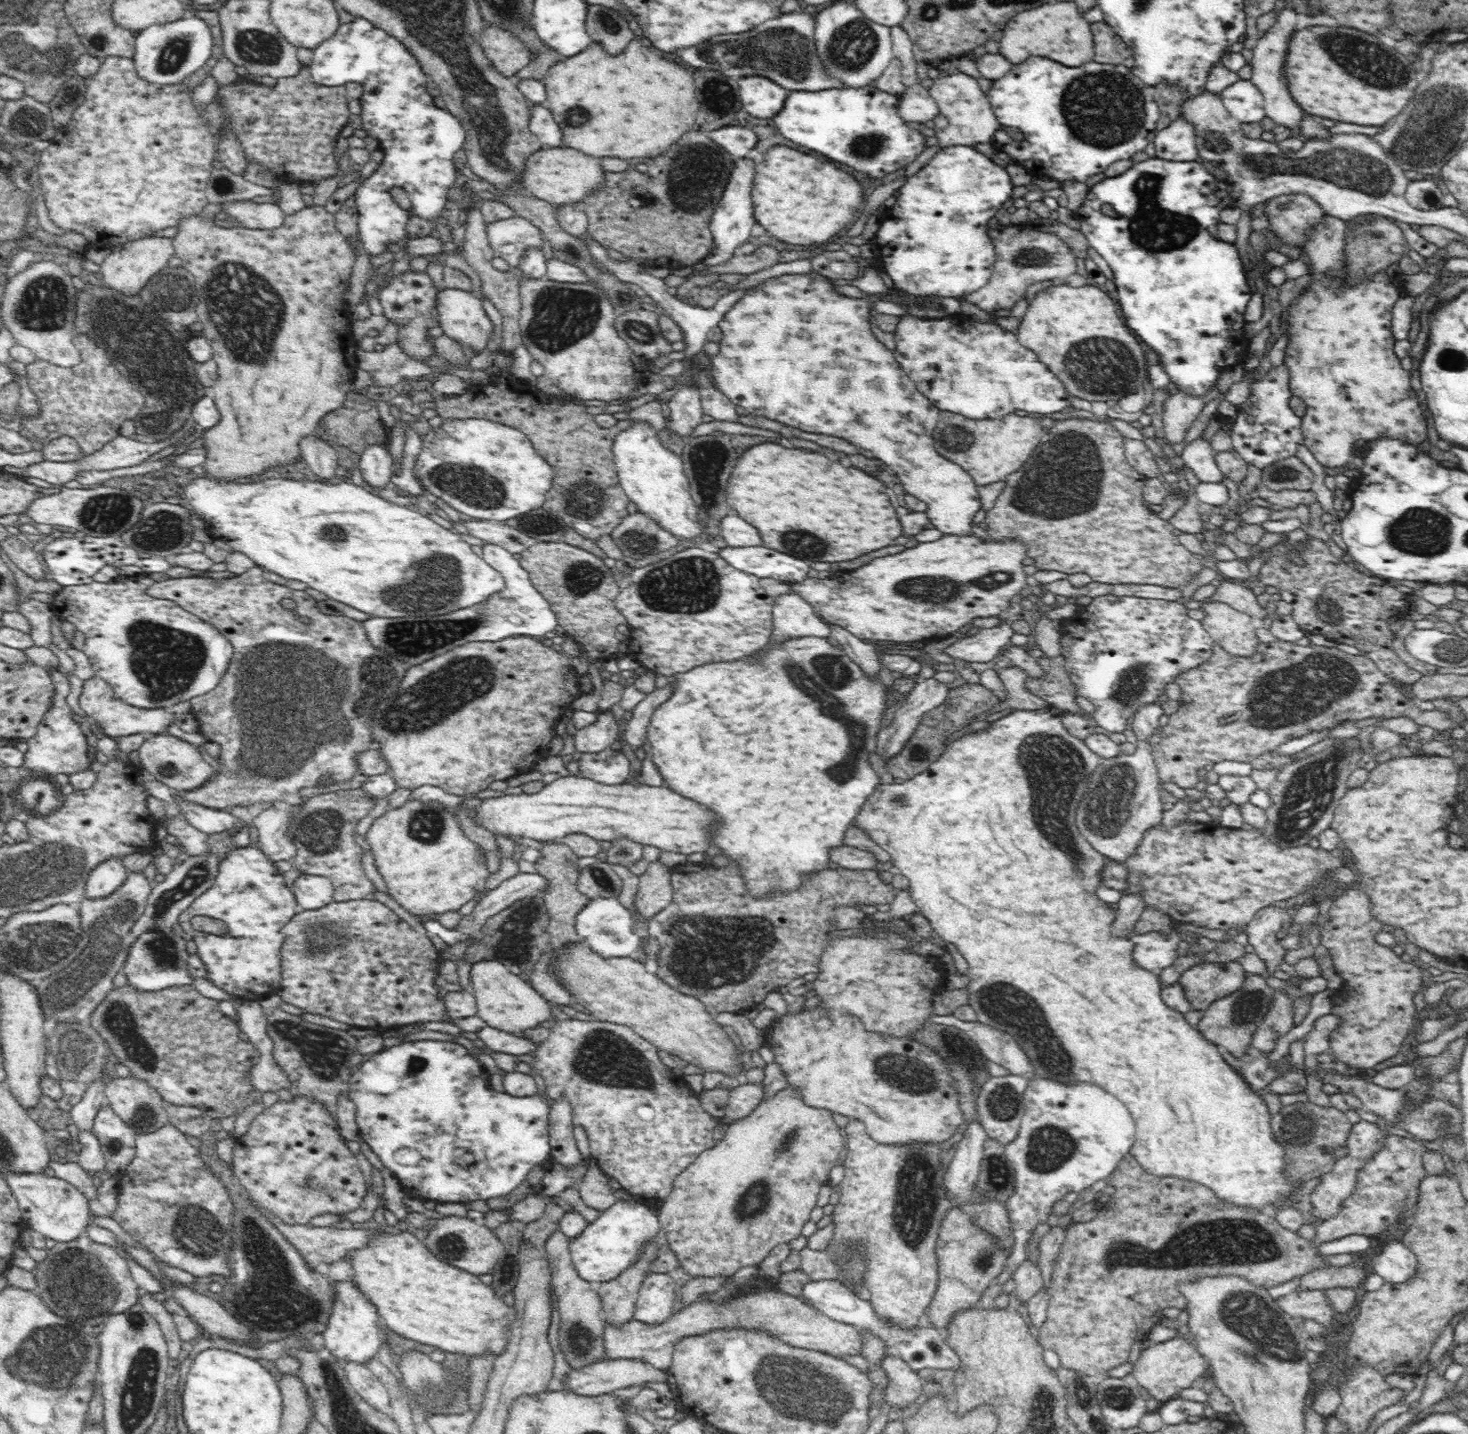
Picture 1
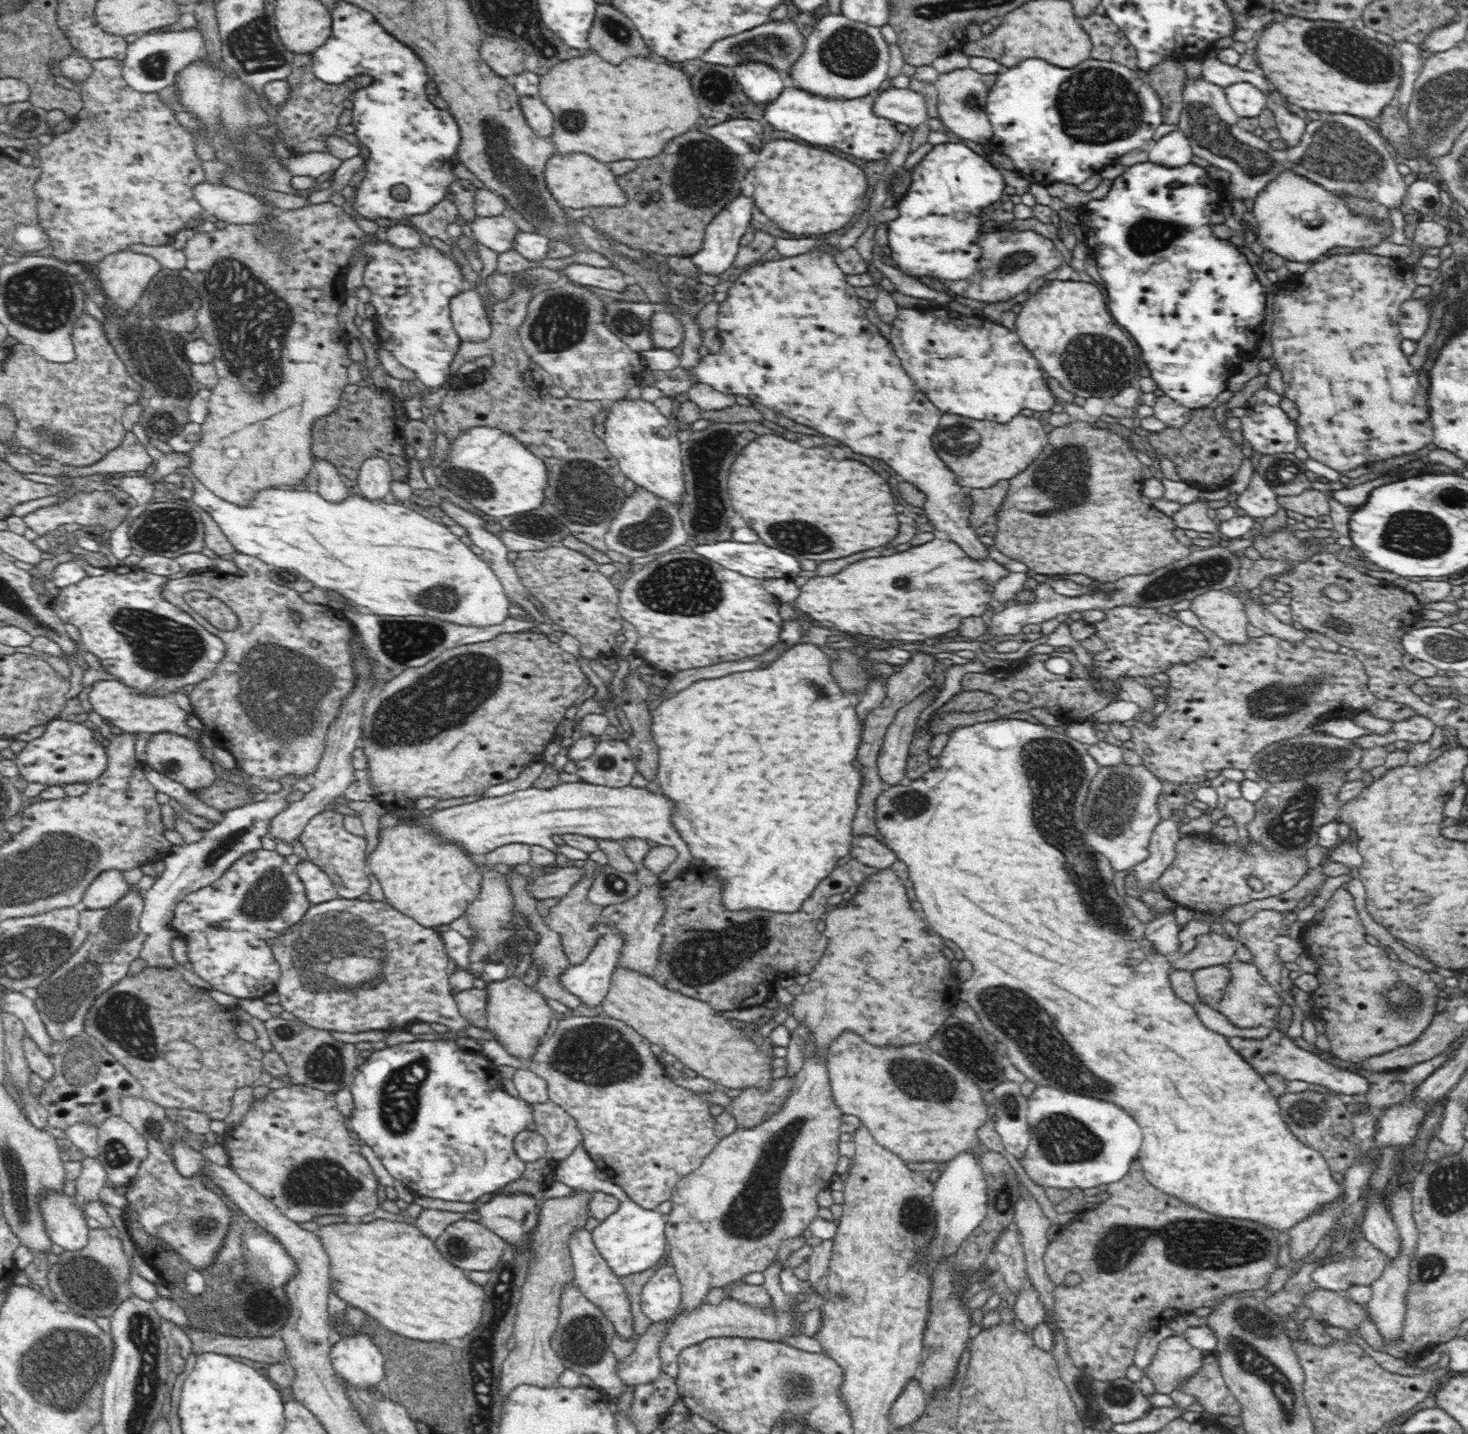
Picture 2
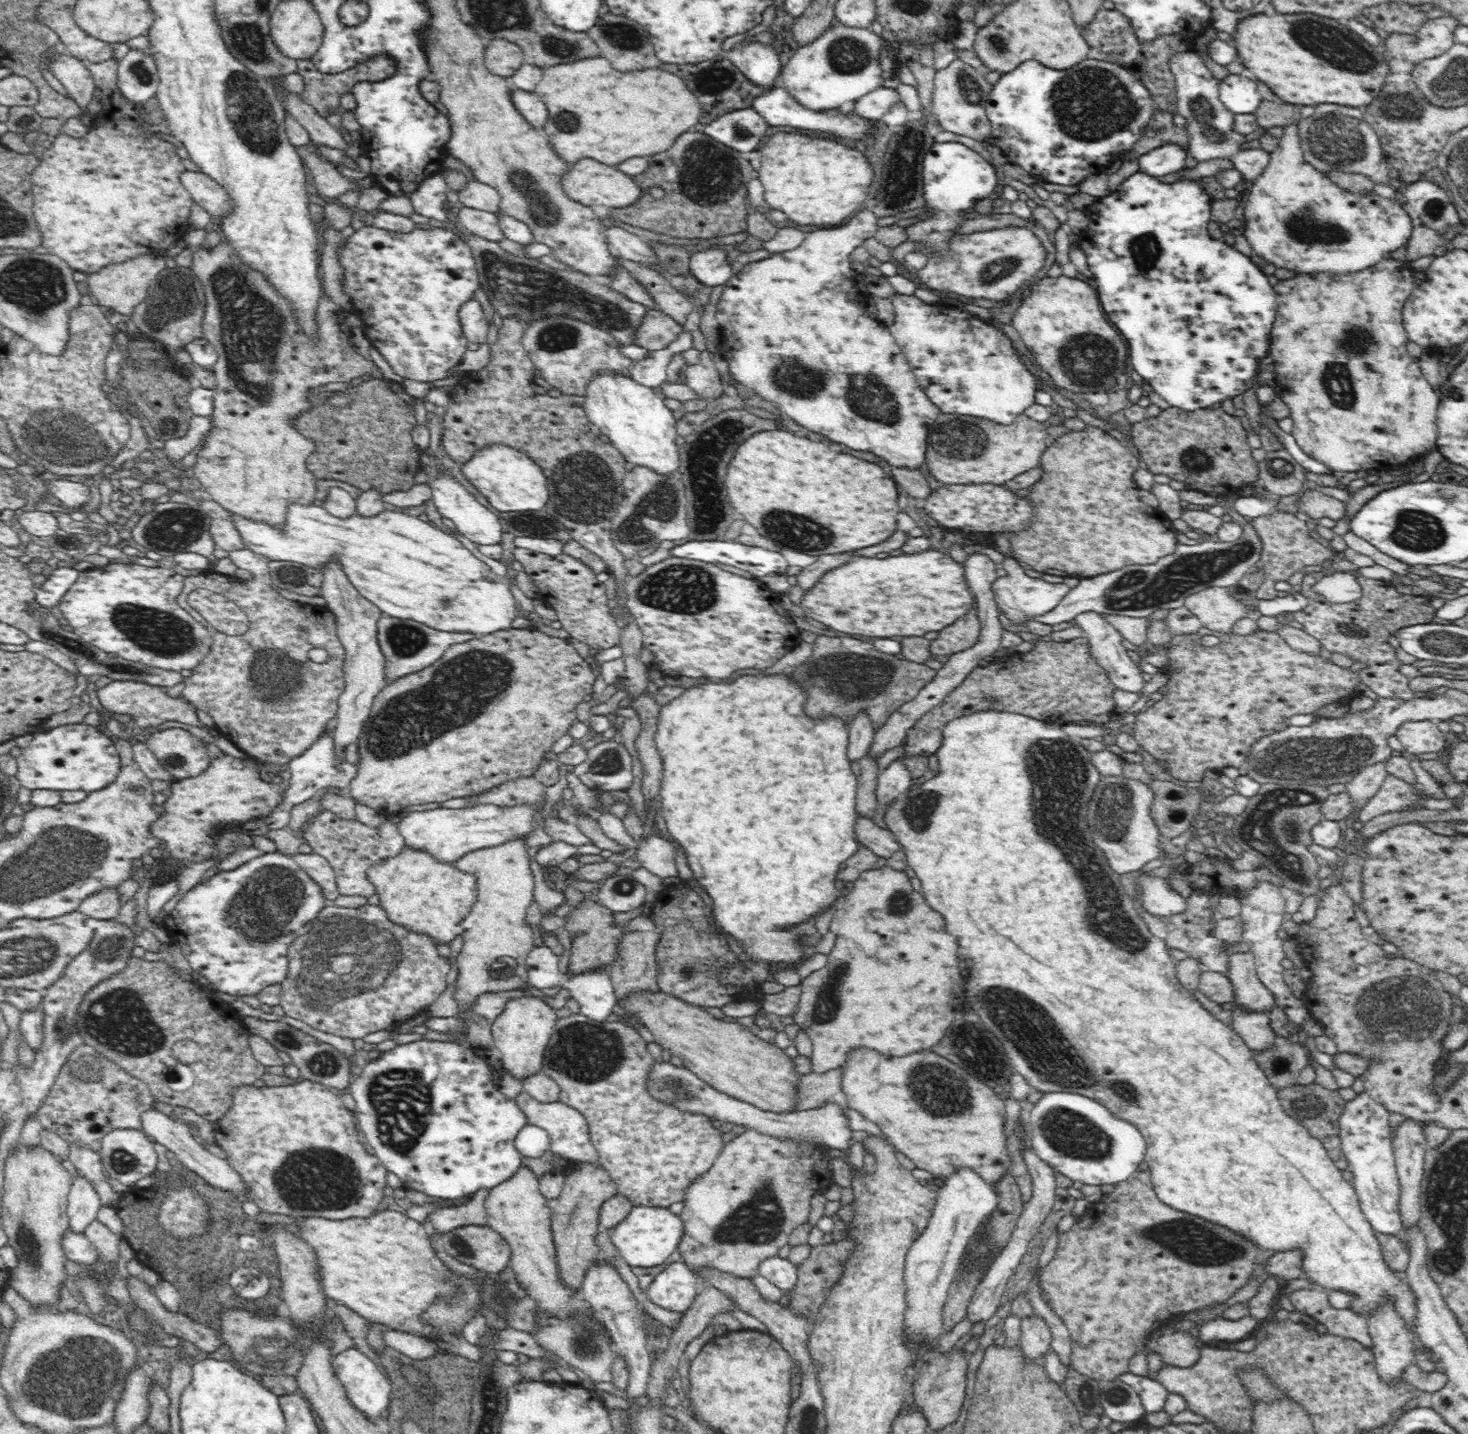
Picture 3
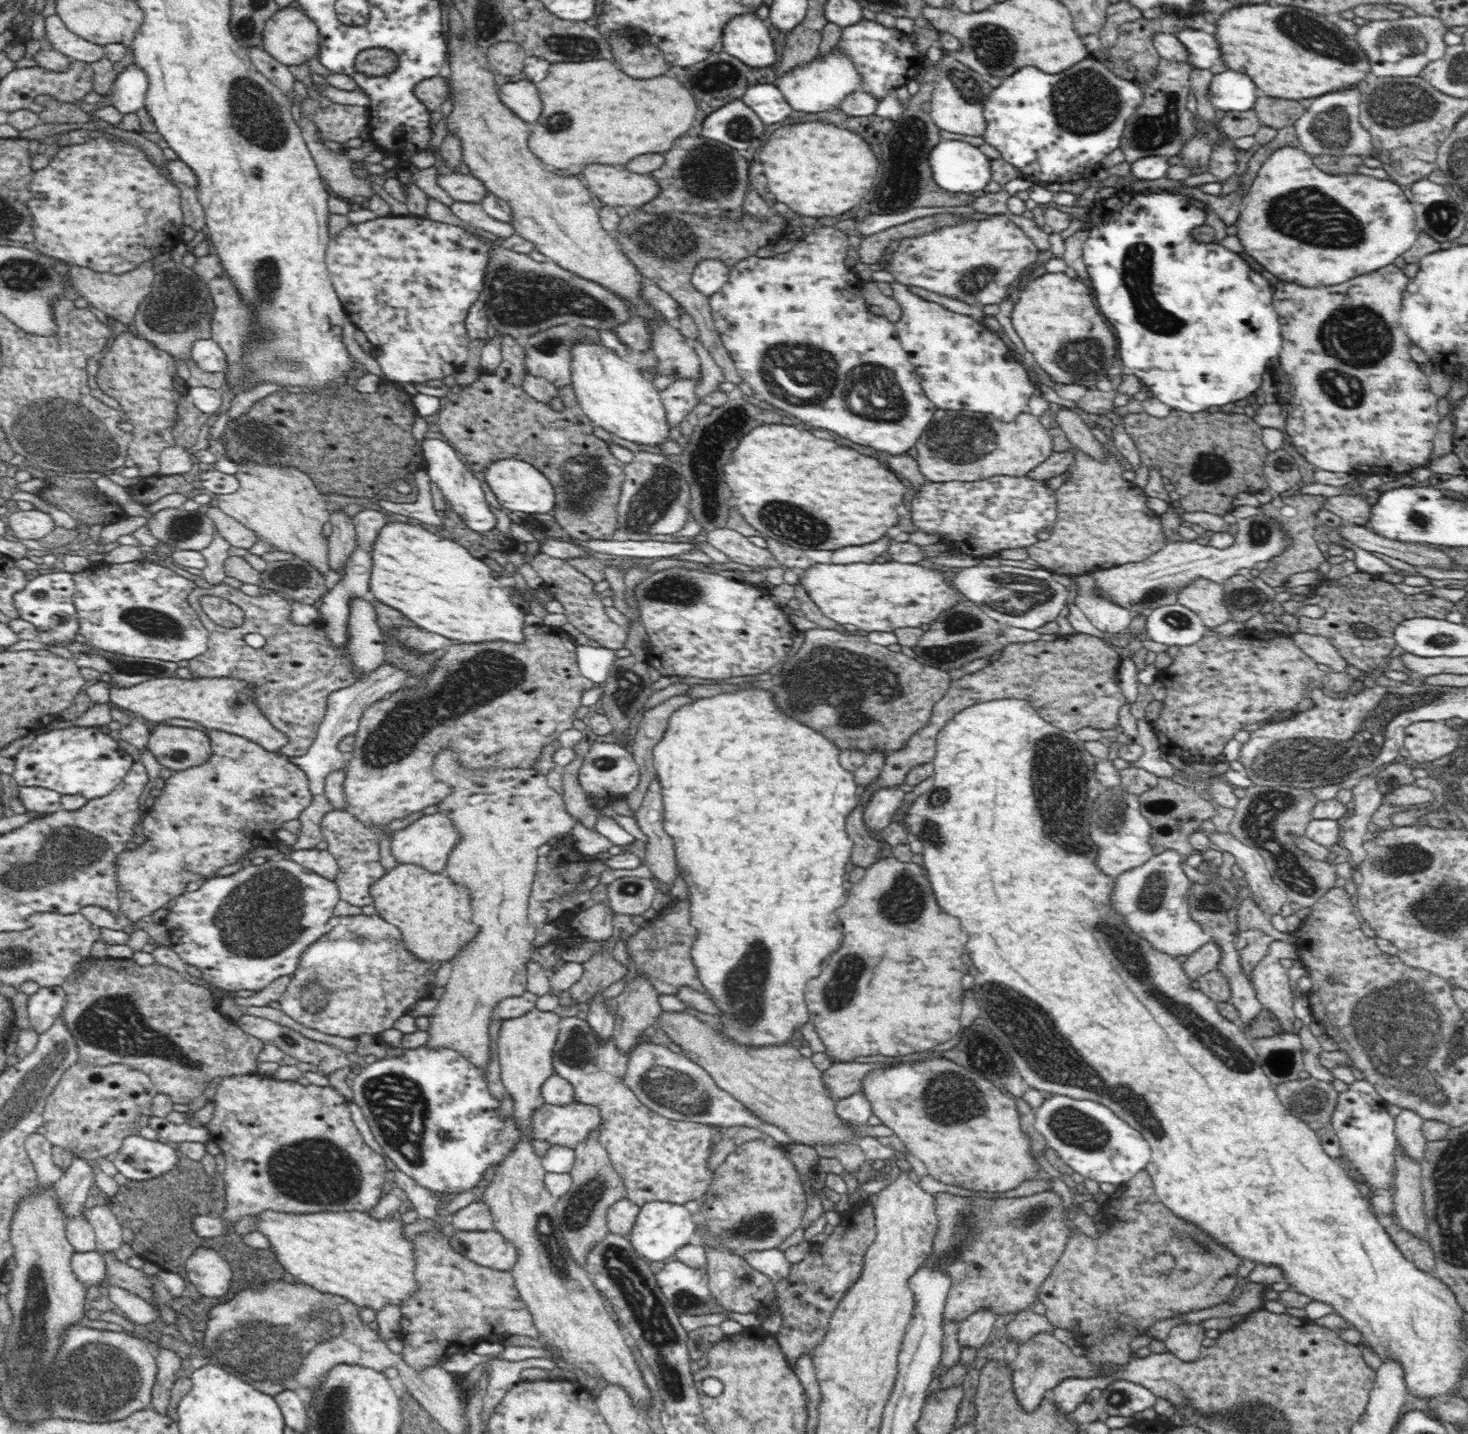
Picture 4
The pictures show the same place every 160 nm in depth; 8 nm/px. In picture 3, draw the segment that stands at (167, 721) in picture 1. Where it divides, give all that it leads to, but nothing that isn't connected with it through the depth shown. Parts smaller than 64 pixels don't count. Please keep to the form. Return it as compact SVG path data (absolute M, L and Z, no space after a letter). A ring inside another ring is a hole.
M113 681L98 690L98 700L106 710L115 714L127 714L134 718L148 720L152 727L158 727L167 721L177 721L194 727L204 727L198 719L197 709L190 702L184 697L172 698L165 691L166 688L164 687L144 682Z

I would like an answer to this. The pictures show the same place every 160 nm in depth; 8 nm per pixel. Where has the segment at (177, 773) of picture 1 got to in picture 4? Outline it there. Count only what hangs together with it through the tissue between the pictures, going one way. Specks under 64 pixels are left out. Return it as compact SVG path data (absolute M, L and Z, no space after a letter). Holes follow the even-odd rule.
M162 724L150 731L148 747L162 765L173 771L200 766L213 753L208 733Z

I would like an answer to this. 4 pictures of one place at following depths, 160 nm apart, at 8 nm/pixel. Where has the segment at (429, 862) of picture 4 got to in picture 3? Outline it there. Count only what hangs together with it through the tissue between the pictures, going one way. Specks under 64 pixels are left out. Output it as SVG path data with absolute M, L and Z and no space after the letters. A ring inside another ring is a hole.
M476 804L464 808L450 809L439 807L427 811L408 813L397 824L403 836L405 848L425 850L440 862L455 863L461 856L473 850L497 847L516 837L526 837L534 830L539 806L496 806L495 804Z

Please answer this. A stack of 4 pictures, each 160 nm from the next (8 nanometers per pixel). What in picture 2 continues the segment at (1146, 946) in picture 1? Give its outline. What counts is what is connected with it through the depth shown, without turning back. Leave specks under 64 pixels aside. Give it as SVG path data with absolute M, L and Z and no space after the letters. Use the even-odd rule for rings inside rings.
M1168 909L1160 917L1147 923L1145 936L1152 942L1156 953L1168 955L1179 952L1180 931L1174 912Z

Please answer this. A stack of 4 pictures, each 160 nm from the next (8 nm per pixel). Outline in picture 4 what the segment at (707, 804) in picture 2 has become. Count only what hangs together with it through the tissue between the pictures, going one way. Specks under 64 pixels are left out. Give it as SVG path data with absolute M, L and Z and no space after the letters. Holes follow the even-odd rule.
M742 684L742 688L746 690L720 694L714 698L695 699L691 704L676 710L665 728L662 740L653 748L653 763L662 786L663 827L675 844L677 866L688 889L690 924L697 930L696 940L691 946L691 957L705 992L720 1010L719 1014L712 1017L714 1027L725 1038L742 1046L776 1046L787 1045L794 1034L809 1022L805 1001L806 985L822 972L822 962L842 944L842 932L834 930L838 925L836 911L846 904L846 864L854 846L844 828L848 815L858 805L859 799L856 798L858 789L854 774L842 768L838 762L841 750L836 748L837 745L828 742L822 734L810 730L808 726L798 724L794 718L784 716L774 706L770 692L750 686L751 684Z

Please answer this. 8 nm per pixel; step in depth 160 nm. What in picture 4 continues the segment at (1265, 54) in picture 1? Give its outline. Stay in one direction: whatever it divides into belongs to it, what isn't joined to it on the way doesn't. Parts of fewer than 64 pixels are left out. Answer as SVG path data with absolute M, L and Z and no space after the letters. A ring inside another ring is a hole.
M1284 146L1266 159L1244 196L1242 207L1235 226L1246 254L1276 278L1308 288L1342 284L1384 268L1410 250L1421 234L1406 188L1389 179L1378 180L1364 174L1332 176L1319 170L1301 147Z

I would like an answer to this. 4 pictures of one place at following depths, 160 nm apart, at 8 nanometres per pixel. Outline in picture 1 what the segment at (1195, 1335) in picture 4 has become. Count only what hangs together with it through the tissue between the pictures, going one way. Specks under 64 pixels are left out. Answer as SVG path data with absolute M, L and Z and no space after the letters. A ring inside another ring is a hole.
M1174 1337L1166 1342L1152 1343L1150 1347L1144 1349L1134 1362L1131 1374L1138 1381L1138 1385L1146 1388L1149 1394L1162 1404L1177 1398L1180 1390L1197 1385L1208 1368L1206 1359L1198 1352L1195 1345L1186 1339Z

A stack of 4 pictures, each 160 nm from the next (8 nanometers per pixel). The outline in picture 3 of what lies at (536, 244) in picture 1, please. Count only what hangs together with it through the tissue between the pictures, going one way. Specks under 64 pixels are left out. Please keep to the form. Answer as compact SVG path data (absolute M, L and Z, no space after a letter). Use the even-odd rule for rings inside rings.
M464 207L457 210L456 215L460 224L472 234L496 243L505 238L497 223L499 216L494 213Z

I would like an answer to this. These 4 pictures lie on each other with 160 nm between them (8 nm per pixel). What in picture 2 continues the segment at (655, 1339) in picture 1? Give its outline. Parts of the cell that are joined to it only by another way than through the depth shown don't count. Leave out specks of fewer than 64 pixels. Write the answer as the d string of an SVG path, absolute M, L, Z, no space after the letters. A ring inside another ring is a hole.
M773 1262L763 1273L765 1277L764 1285L770 1293L770 1299L772 1299L770 1310L767 1310L767 1308L752 1308L737 1300L725 1298L719 1305L710 1305L705 1301L694 1310L682 1310L679 1314L675 1314L668 1321L668 1332L666 1332L664 1340L660 1342L662 1370L666 1371L671 1377L676 1377L680 1350L704 1342L708 1338L740 1337L755 1338L761 1341L780 1341L780 1338L786 1338L786 1336L803 1334L802 1323L797 1322L795 1316L793 1316L790 1295L786 1294L779 1285L780 1269L781 1264Z

